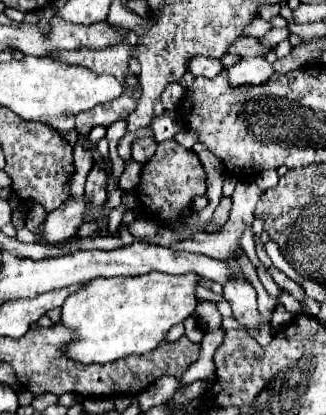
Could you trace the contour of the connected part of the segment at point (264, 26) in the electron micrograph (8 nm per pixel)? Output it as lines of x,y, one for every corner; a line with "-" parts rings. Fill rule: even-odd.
256,18
250,26
246,26
244,36
256,36
256,38
260,38
260,36
264,36
270,28
272,28
270,22
266,22
266,20
262,20
262,18

